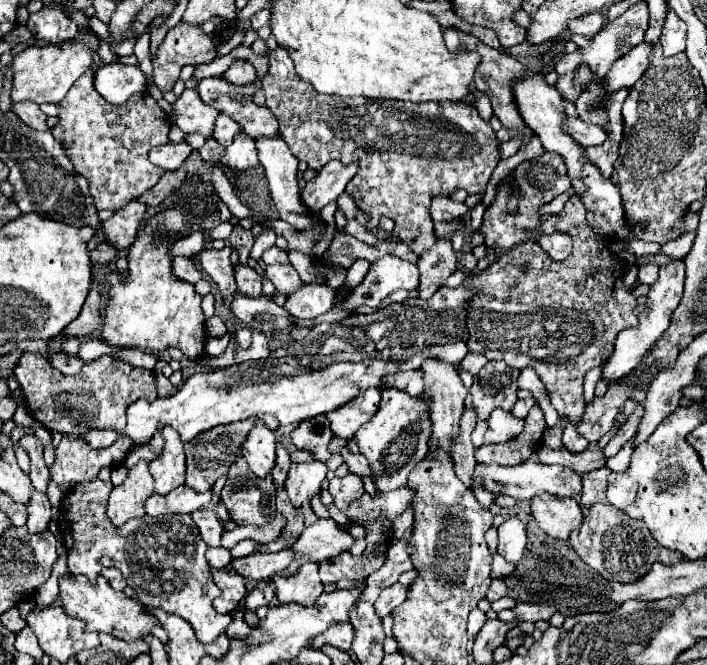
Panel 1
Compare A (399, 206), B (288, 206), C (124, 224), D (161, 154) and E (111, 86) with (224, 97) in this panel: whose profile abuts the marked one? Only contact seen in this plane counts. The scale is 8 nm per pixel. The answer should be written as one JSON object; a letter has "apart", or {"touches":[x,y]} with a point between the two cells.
{"A":{"touches":[275,118]},"B":{"touches":[267,137]},"C":"apart","D":"apart","E":"apart"}

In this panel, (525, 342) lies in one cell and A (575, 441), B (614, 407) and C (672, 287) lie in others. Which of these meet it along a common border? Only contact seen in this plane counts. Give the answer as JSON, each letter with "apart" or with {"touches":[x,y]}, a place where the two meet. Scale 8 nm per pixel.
{"A":{"touches":[572,422]},"B":{"touches":[582,415]},"C":{"touches":[617,336]}}

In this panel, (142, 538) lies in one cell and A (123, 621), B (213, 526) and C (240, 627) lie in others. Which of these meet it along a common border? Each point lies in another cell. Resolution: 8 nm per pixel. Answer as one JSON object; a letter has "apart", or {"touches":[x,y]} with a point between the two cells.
{"A":{"touches":[83,575]},"B":{"touches":[198,530]},"C":{"touches":[230,623]}}

